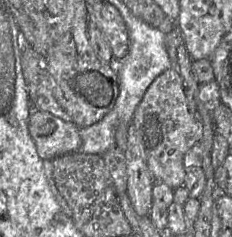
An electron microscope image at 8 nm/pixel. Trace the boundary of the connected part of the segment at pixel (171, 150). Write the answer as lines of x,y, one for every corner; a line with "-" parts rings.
175,67
161,73
150,84
135,110
131,125
144,149
153,181
166,184
173,190
184,185
187,173
184,156
201,141
202,124
189,110
183,78

